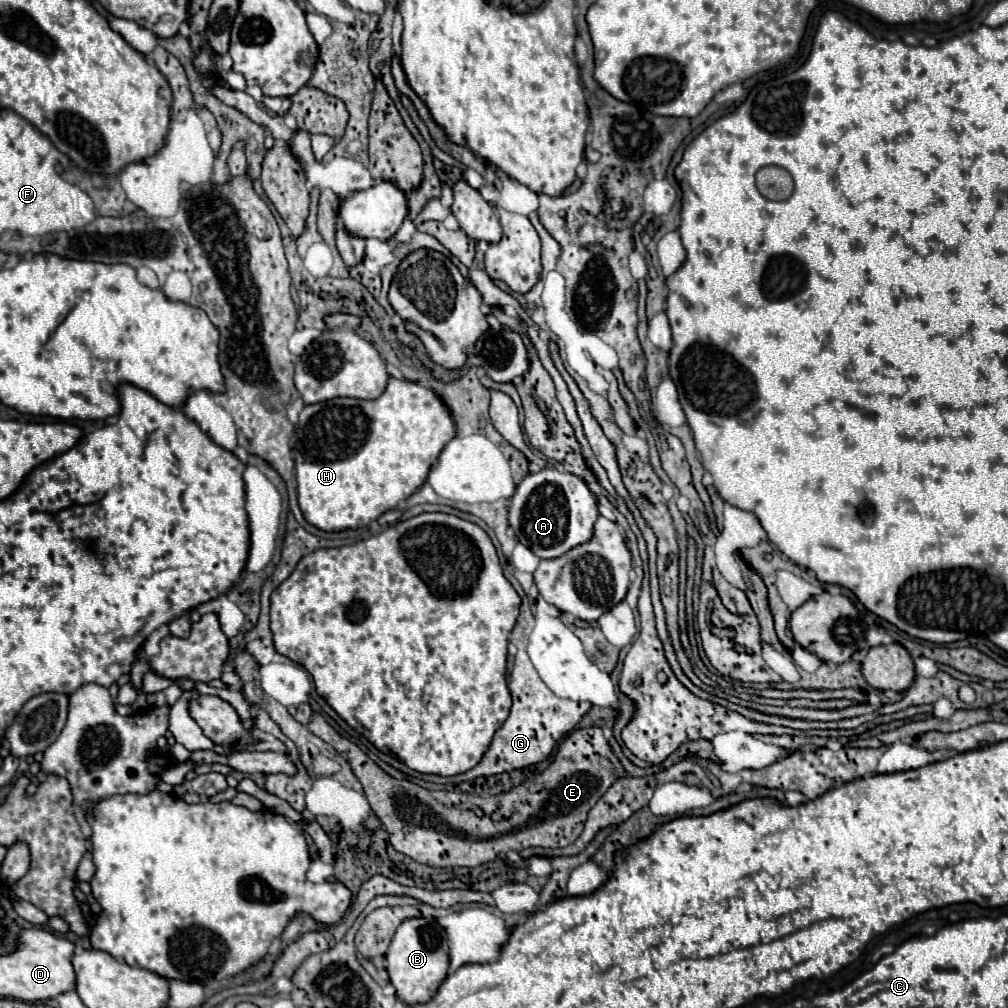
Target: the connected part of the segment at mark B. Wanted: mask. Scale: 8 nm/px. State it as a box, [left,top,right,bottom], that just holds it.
[385,918,449,1004]

